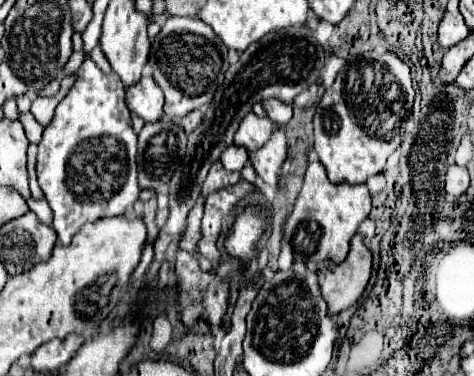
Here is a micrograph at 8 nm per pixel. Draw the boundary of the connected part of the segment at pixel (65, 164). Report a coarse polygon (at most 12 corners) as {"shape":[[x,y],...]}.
{"shape":[[89,56],[37,180],[63,246],[139,198],[123,82]]}

